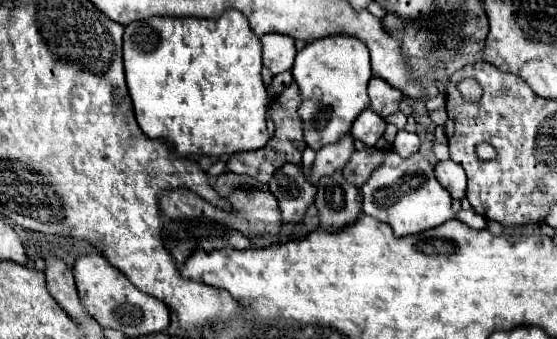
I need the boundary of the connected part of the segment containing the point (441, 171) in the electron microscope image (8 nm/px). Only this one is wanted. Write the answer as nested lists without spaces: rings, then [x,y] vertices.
[[[451,159],[439,161],[435,165],[435,177],[449,191],[449,195],[453,199],[463,199],[465,197],[467,179],[465,179],[465,171],[457,163],[453,163]]]

